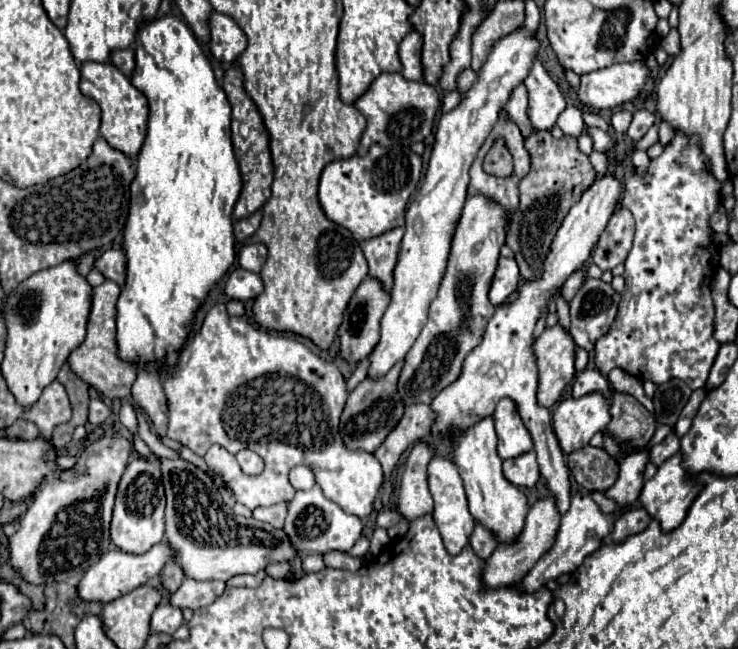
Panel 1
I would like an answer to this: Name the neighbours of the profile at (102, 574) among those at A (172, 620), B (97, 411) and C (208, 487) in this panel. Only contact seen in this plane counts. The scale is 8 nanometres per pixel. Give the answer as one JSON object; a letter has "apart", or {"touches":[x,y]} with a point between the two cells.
{"A":"apart","B":"apart","C":{"touches":[171,549]}}

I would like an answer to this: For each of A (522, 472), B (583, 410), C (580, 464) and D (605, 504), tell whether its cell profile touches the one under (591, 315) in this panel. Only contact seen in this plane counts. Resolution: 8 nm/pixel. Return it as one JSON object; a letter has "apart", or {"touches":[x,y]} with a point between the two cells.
{"A":"apart","B":"apart","C":"apart","D":"apart"}

